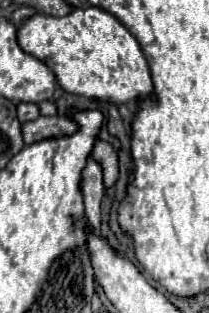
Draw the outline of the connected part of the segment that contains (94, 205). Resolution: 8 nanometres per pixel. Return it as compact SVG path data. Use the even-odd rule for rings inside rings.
M89 159L81 175L81 191L85 201L85 217L95 235L101 235L101 199L103 199L103 167L99 161Z

